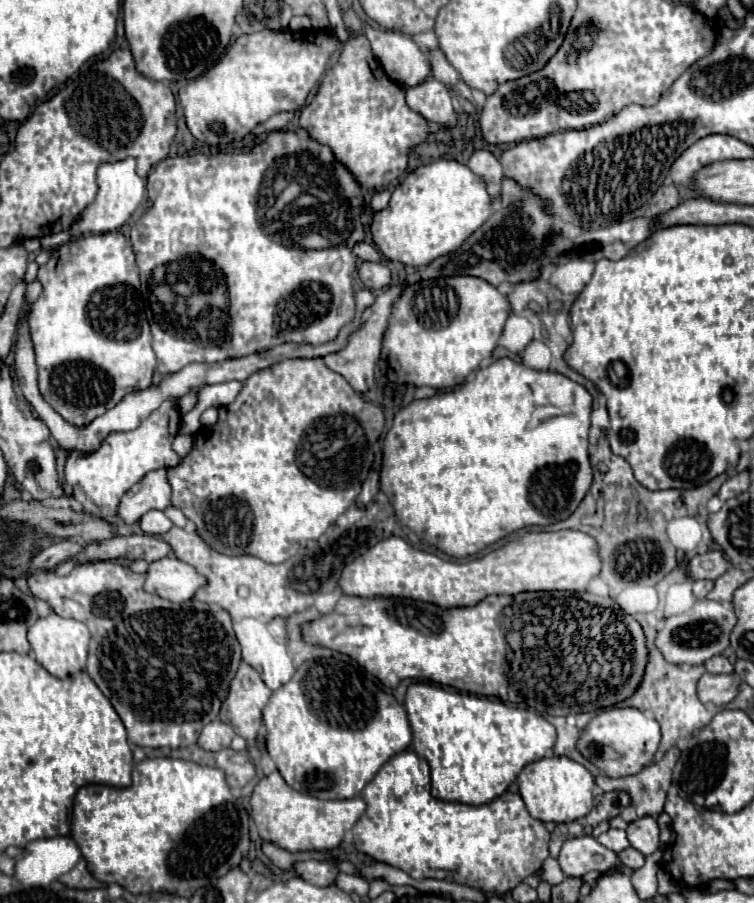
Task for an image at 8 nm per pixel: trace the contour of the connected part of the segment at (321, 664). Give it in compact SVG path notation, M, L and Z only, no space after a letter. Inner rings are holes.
M322 658L304 662L292 680L272 692L262 710L268 728L266 744L278 772L286 784L302 794L322 800L354 798L376 776L376 772L398 752L406 750L412 740L412 730L402 704L392 694L386 694L374 676L366 674L354 660Z

